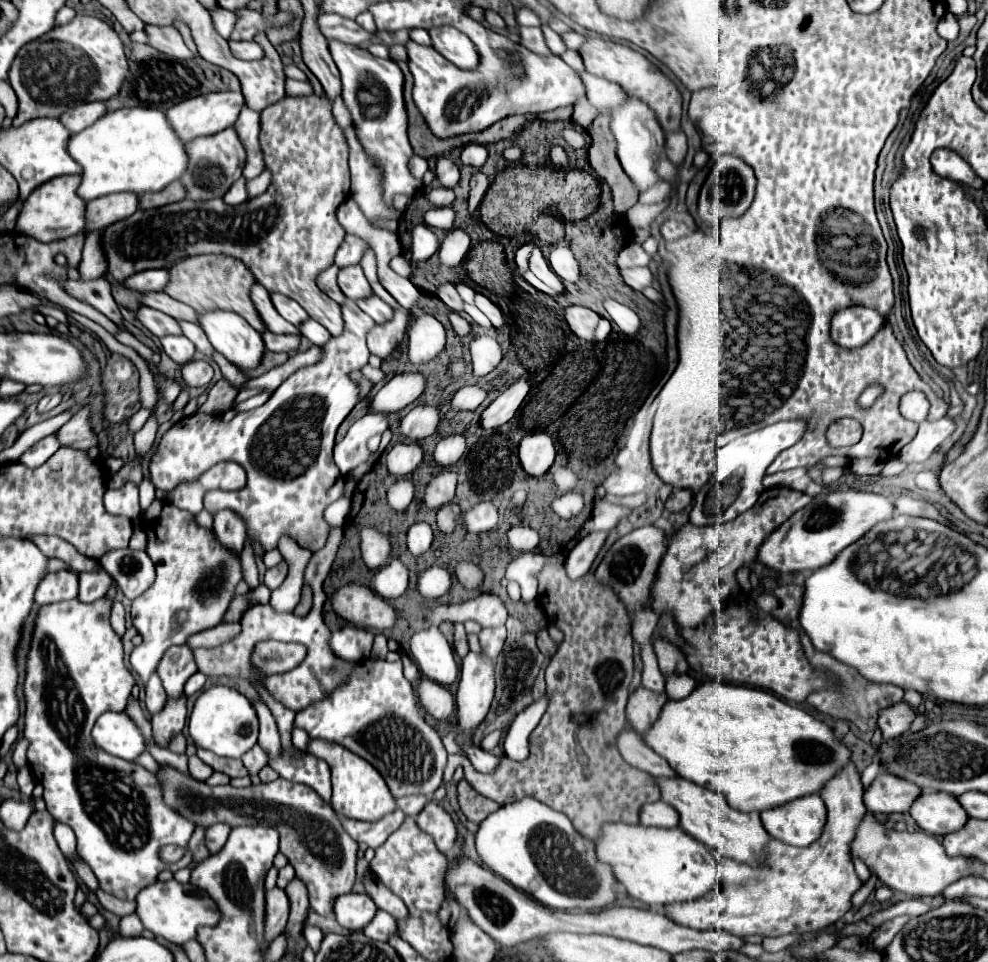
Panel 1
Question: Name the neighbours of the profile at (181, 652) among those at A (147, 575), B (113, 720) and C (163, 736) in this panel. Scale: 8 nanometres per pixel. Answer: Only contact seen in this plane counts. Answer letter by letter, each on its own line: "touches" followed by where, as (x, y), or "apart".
A: apart
B: apart
C: touches (176, 698)

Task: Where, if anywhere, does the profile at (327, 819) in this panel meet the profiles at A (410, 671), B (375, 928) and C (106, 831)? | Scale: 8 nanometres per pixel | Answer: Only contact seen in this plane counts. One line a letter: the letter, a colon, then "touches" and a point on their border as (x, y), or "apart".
A: apart
B: apart
C: touches (171, 806)

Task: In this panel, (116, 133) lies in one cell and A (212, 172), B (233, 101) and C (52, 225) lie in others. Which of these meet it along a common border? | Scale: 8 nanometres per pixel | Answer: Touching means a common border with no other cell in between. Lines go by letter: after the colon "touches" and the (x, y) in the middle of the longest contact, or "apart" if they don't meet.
A: touches (187, 161)
B: touches (173, 128)
C: touches (77, 191)

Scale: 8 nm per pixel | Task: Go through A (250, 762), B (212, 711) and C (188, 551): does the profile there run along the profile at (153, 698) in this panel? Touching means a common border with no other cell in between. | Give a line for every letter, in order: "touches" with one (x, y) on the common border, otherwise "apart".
A: apart
B: apart
C: touches (149, 678)

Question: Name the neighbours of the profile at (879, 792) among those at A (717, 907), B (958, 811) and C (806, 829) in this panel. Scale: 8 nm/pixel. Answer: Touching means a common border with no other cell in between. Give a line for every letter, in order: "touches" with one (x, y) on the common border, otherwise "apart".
A: touches (863, 801)
B: touches (913, 803)
C: apart

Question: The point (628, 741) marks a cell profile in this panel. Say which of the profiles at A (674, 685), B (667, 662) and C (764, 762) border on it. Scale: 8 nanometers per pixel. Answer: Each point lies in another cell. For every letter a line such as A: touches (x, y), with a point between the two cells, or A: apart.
A: apart
B: apart
C: touches (660, 755)

